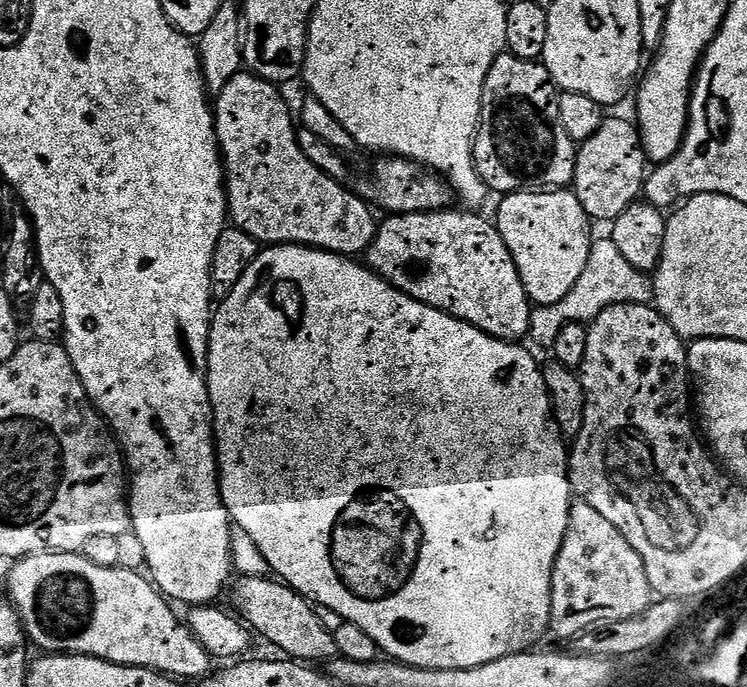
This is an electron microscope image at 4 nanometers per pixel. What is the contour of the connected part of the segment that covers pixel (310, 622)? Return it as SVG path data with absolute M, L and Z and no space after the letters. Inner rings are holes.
M244 576L231 585L231 607L240 619L257 637L265 636L274 647L281 648L285 657L301 662L327 662L333 659L337 655L333 632L322 626L313 605L279 579L271 579L267 580L264 576Z

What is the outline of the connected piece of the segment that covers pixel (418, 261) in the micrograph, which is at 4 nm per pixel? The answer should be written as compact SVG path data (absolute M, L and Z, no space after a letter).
M472 210L452 211L402 212L384 218L388 220L381 219L374 242L366 253L367 267L402 290L402 294L426 306L442 310L499 340L523 341L528 336L534 305L522 286L518 266L514 266L506 242L502 242L502 234L489 217L487 220L484 216L476 216L480 214Z

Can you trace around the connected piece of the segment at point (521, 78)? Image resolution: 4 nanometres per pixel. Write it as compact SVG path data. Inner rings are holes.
M511 54L500 56L494 66L490 66L486 86L482 86L480 129L474 142L474 162L482 182L486 182L493 193L499 194L564 190L576 179L577 151L577 141L562 130L562 118L558 118L558 89L543 62L523 60Z

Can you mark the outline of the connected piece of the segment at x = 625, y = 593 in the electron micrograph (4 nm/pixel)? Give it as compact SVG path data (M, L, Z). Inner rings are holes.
M577 499L570 510L565 537L562 538L562 550L558 550L558 558L552 571L551 635L571 641L582 630L586 630L586 626L594 626L594 622L634 618L642 614L642 610L646 610L653 600L654 593L646 578L646 566L642 566L642 558L638 558L638 550L634 550L634 546L630 546L630 542L622 538L622 533L612 523L606 522L606 518L598 514L598 510L594 510L594 506Z

